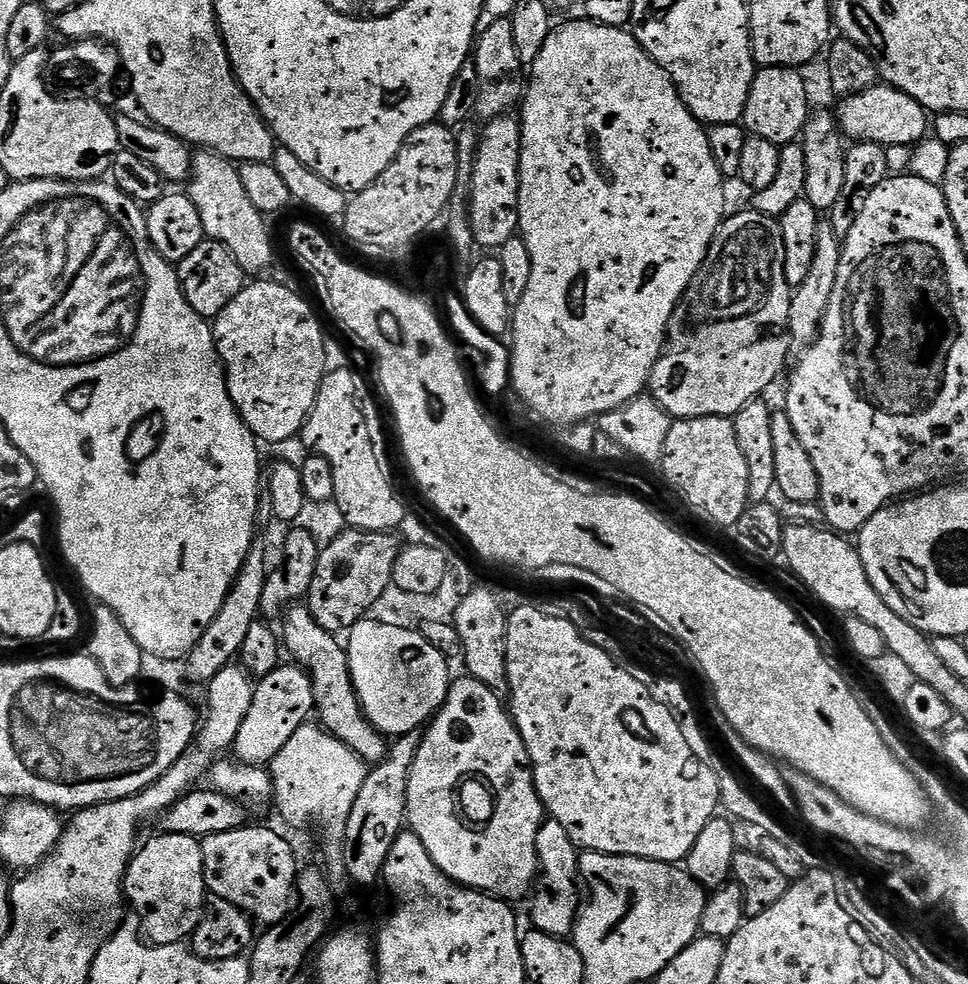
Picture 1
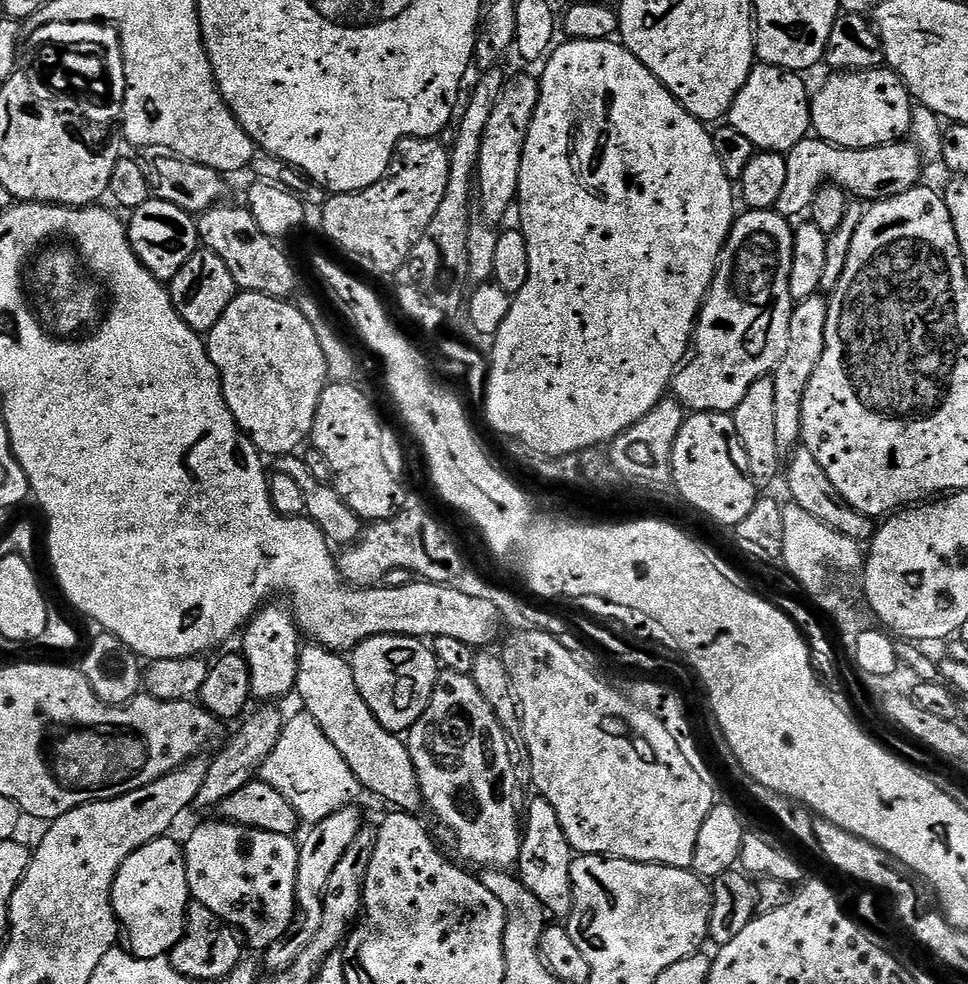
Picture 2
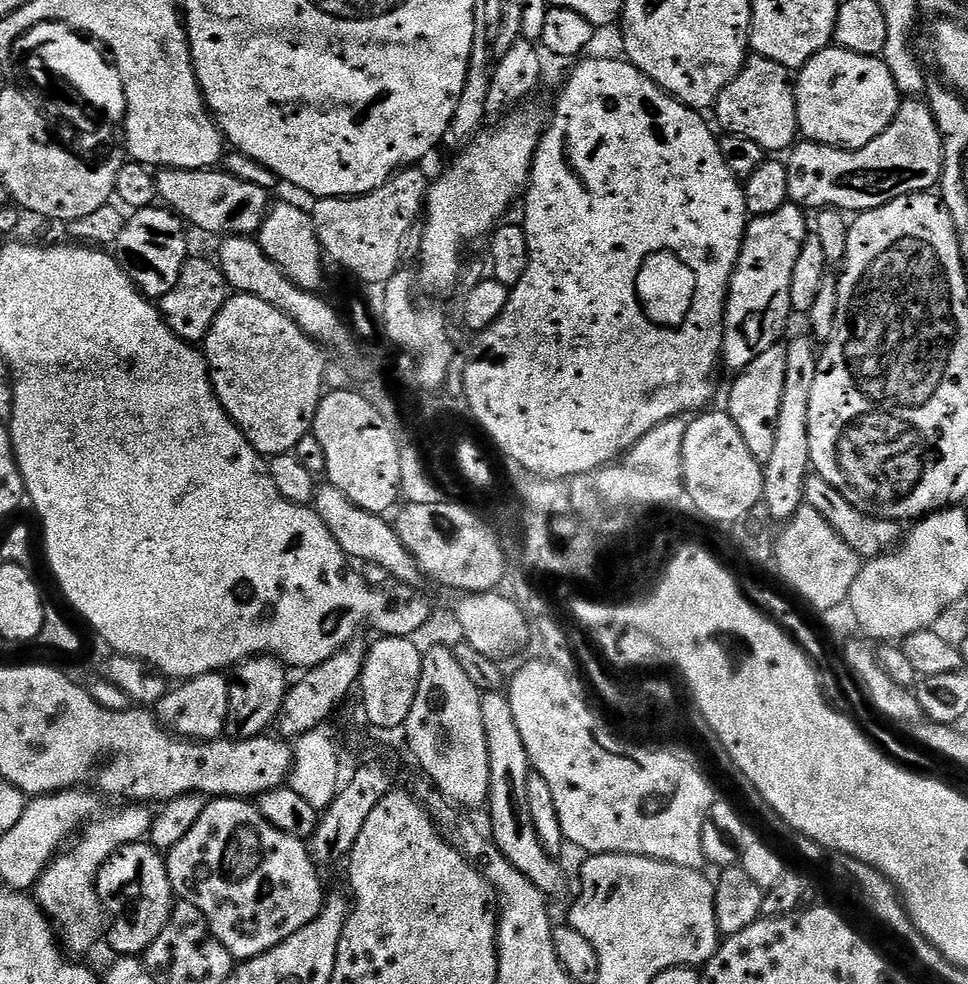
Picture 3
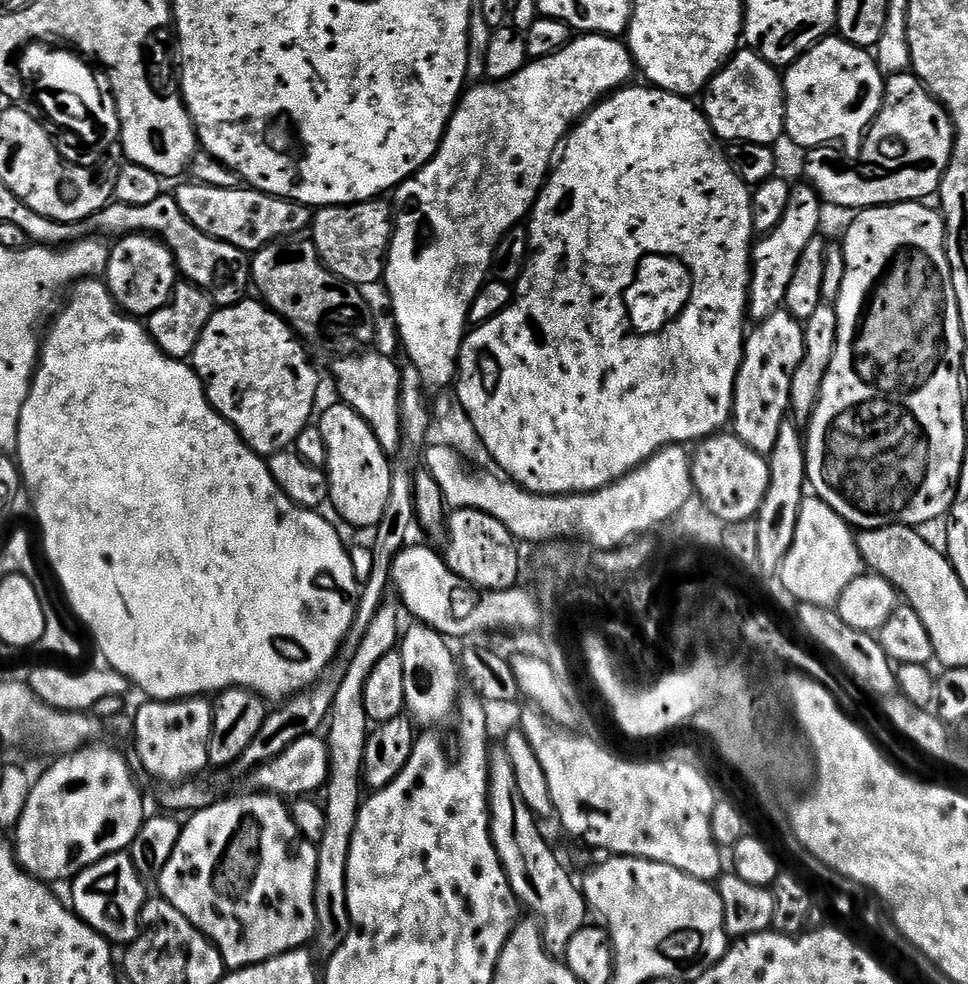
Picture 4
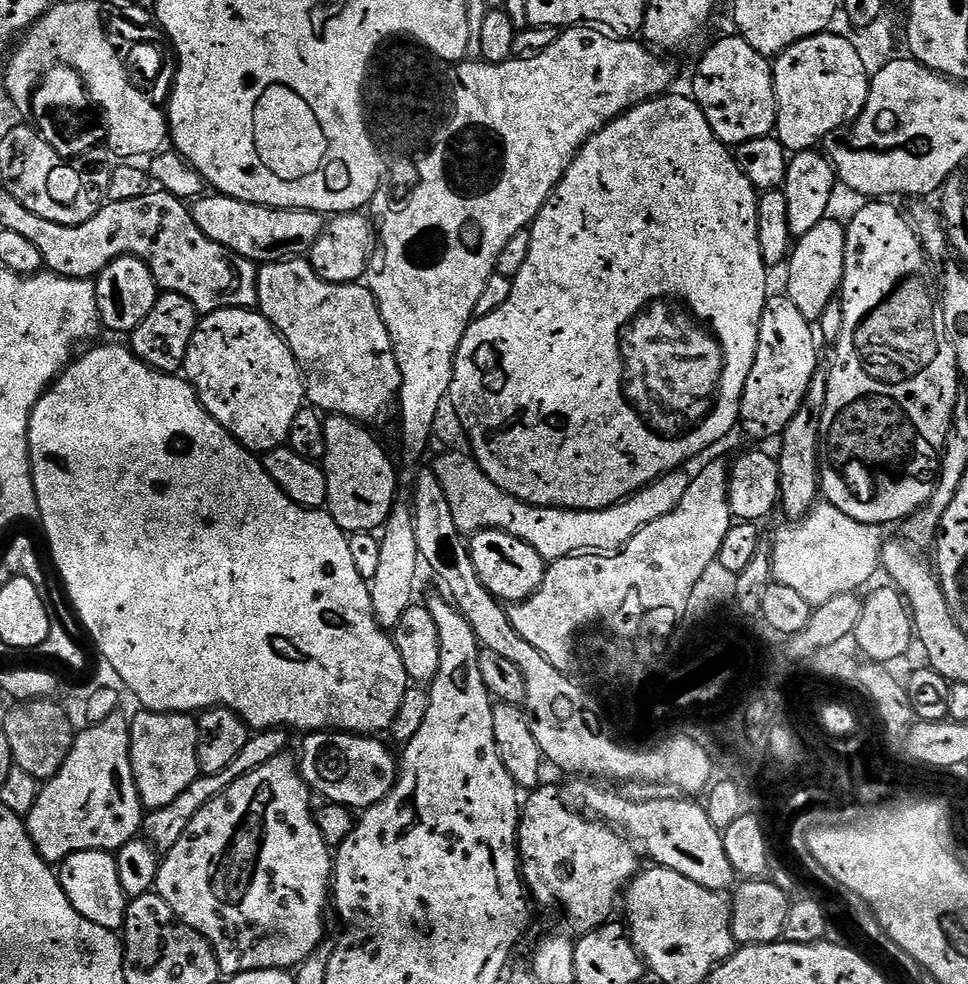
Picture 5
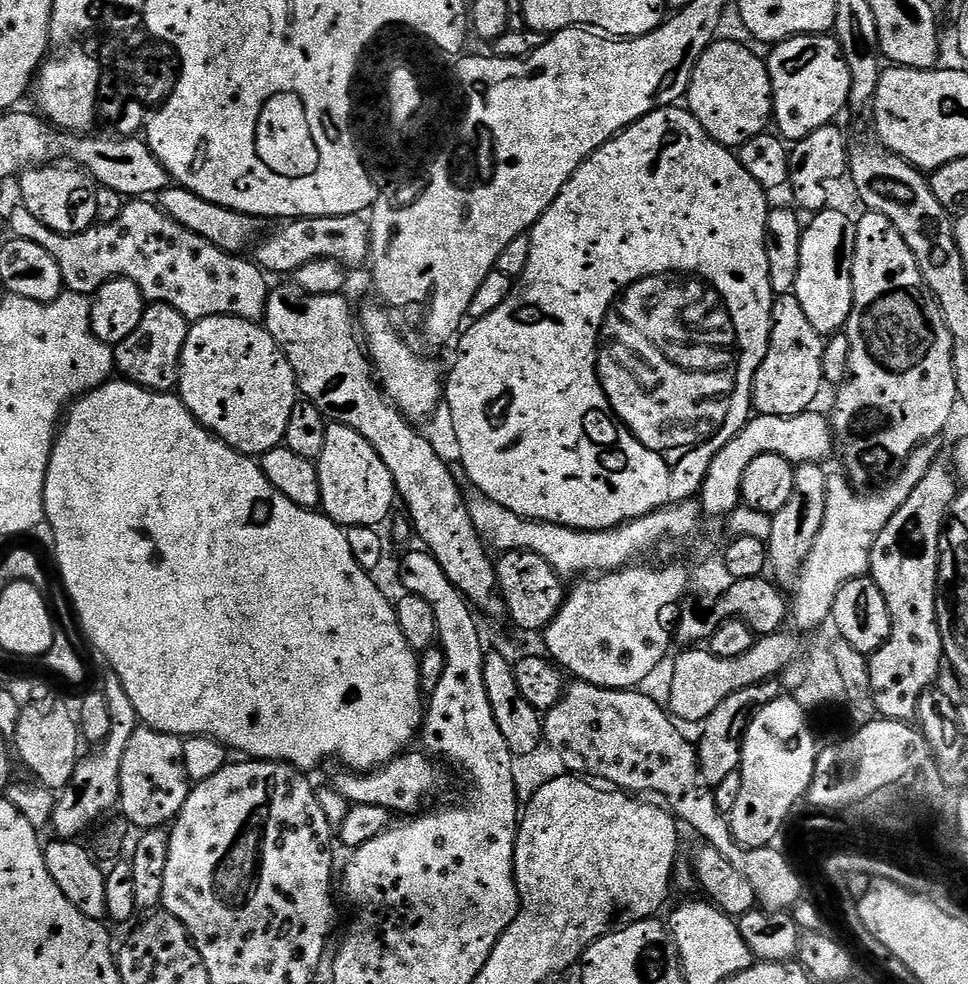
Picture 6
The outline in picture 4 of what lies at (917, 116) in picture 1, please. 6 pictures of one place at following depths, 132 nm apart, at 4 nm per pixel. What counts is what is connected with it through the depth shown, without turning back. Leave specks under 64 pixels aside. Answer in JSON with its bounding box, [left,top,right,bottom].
[782,34,886,150]

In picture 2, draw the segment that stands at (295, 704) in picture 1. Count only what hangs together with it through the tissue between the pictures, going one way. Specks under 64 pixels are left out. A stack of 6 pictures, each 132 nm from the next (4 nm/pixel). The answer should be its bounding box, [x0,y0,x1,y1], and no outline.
[194,706,286,809]

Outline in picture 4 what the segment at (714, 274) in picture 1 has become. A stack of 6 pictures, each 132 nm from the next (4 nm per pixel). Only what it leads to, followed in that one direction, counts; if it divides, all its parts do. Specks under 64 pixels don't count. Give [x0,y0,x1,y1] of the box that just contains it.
[748,182,822,321]

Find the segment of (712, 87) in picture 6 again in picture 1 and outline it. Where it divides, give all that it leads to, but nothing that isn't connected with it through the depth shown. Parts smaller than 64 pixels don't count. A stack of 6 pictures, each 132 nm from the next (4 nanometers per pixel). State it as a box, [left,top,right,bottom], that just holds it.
[743,67,808,146]

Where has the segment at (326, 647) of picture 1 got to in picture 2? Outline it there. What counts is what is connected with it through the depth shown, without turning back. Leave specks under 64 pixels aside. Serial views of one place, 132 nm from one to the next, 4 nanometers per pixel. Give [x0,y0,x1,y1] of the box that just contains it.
[295,642,425,813]

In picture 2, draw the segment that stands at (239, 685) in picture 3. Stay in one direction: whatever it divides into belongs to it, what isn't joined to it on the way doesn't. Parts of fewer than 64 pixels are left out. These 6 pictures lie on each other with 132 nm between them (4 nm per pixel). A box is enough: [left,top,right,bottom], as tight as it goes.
[243,603,302,702]

